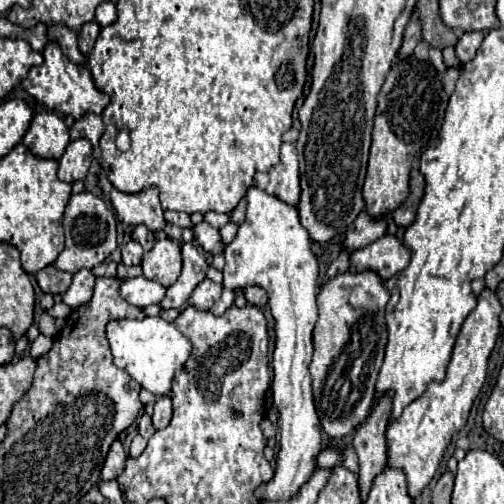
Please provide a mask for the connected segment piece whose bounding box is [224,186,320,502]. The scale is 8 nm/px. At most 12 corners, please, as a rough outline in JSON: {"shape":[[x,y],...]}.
{"shape":[[256,186],[224,288],[260,286],[276,320],[280,452],[260,502],[314,472],[308,364],[318,262],[294,206]]}

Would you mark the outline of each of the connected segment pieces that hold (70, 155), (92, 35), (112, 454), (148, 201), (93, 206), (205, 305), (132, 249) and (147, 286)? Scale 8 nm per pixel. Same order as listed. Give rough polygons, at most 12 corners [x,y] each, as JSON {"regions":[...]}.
{"regions":[[[86,138],[72,140],[60,158],[58,178],[84,180],[92,164]],[[88,22],[78,34],[78,48],[90,54],[100,32],[98,22]],[[116,440],[100,472],[100,480],[116,480],[124,472],[126,452]],[[102,174],[100,186],[118,218],[150,232],[166,226],[158,190],[118,192]],[[74,194],[64,212],[66,248],[70,274],[102,264],[118,246],[100,196]],[[204,280],[192,292],[188,304],[210,310],[220,298],[222,286]],[[130,240],[122,248],[122,262],[136,266],[142,262],[142,246]],[[144,276],[122,282],[122,296],[134,306],[162,302],[166,288]]]}

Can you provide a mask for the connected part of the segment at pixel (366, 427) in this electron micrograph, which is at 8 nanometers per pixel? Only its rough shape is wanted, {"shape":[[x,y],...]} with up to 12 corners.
{"shape":[[384,392],[354,432],[360,494],[388,462],[386,428],[392,394]]}

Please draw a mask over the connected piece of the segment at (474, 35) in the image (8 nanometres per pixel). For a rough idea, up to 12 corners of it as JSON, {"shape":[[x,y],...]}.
{"shape":[[466,32],[456,44],[462,64],[474,60],[484,32]]}

